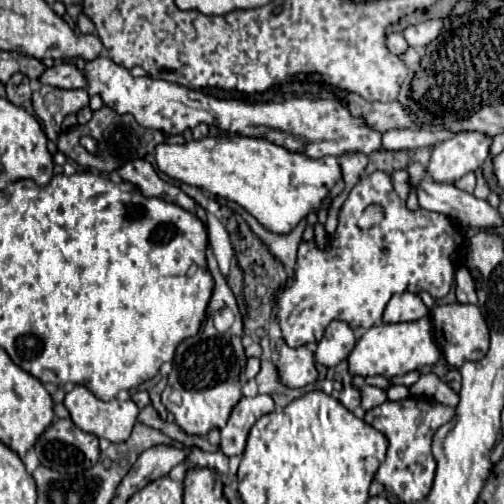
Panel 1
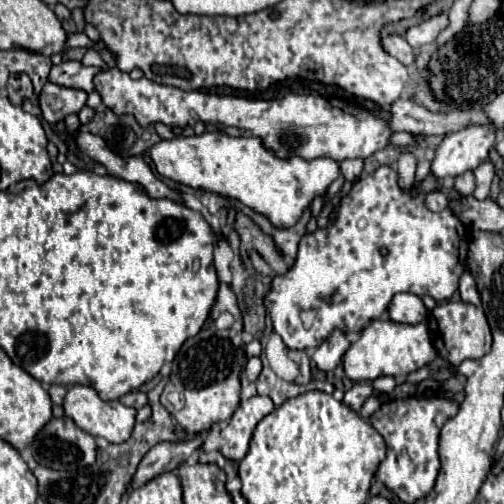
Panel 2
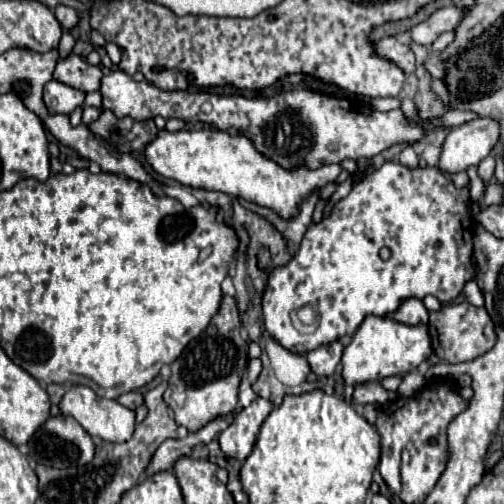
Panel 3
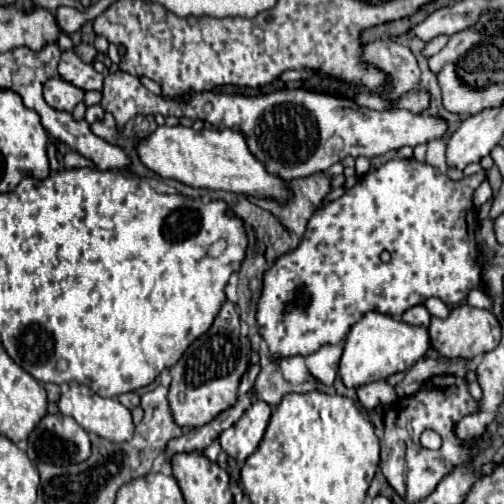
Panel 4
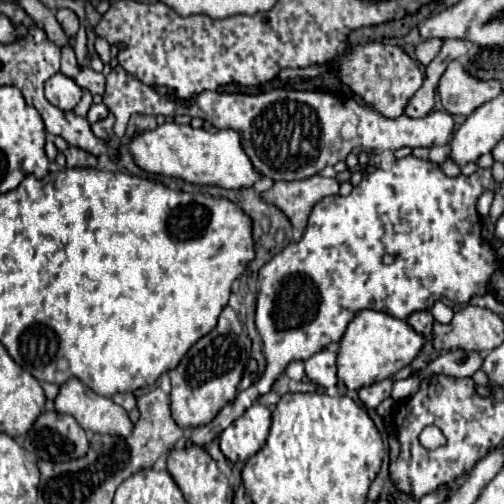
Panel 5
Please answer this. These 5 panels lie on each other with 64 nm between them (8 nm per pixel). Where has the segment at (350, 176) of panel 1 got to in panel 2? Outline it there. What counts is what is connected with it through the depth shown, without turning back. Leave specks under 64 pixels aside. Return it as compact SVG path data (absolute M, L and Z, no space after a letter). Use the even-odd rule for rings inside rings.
M360 158L340 162L340 170L342 170L342 176L346 178L346 182L354 182L362 174L362 168L364 168L364 160L360 160Z

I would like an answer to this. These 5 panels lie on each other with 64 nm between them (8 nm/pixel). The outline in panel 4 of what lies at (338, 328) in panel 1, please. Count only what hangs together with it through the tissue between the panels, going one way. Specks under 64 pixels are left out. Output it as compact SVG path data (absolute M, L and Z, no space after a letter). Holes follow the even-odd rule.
M324 344L320 350L312 352L306 358L310 374L316 380L332 386L332 382L336 378L336 372L338 372L340 356L342 356L342 346L340 344Z

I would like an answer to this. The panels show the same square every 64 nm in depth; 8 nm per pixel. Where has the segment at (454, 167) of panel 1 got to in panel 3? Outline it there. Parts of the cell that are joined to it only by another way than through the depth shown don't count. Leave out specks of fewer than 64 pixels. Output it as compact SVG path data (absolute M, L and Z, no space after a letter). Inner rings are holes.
M478 118L466 122L446 136L438 170L444 174L456 174L470 166L478 166L500 138L500 124L492 118Z

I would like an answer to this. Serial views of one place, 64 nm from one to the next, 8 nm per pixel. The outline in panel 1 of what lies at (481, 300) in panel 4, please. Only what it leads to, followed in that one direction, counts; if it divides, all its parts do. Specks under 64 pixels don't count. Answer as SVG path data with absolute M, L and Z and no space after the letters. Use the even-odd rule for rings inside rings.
M460 266L456 270L456 298L460 304L476 304L478 300L474 290L474 280L466 266Z

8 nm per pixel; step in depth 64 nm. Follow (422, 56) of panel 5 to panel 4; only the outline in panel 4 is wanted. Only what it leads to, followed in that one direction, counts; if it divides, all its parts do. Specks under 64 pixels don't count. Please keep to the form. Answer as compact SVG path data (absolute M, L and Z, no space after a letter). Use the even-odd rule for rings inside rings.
M436 36L434 40L430 40L428 44L426 44L426 48L424 48L424 56L426 58L430 58L430 56L434 56L436 52L440 52L444 46L446 46L446 42L448 42L448 36Z

